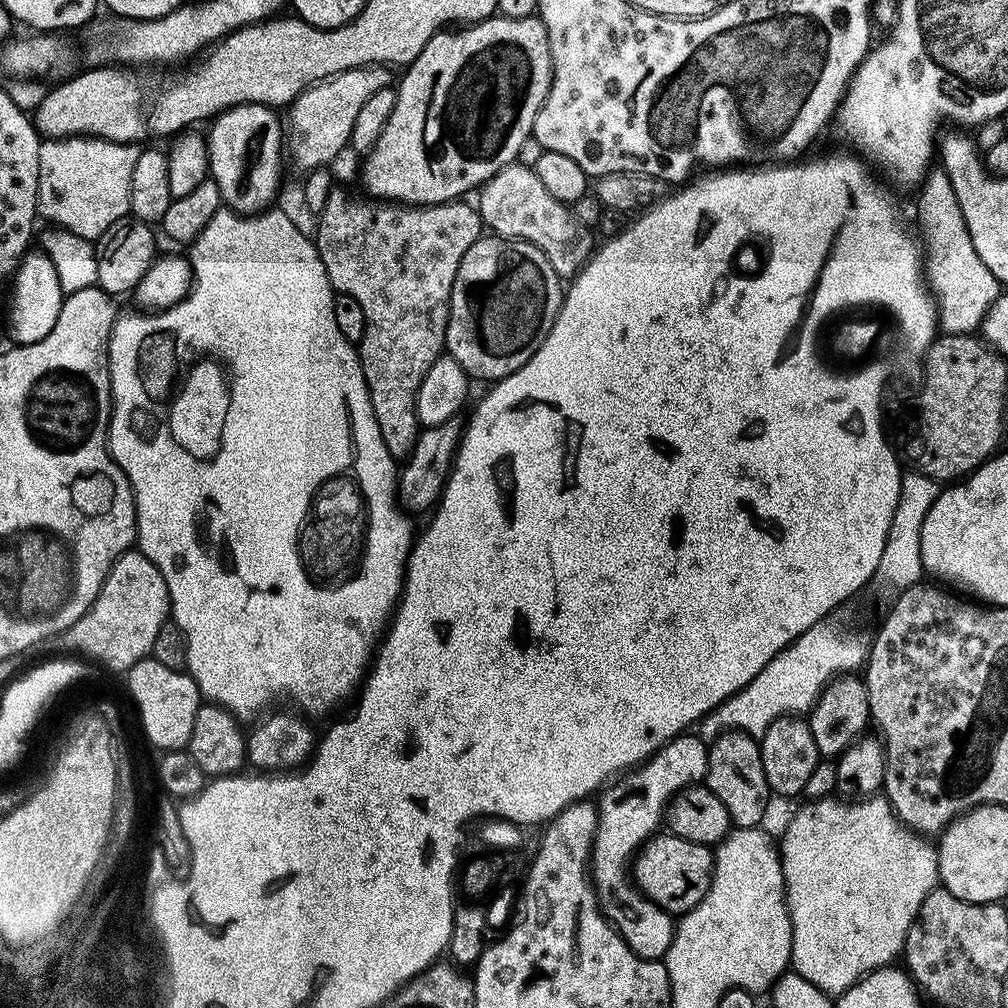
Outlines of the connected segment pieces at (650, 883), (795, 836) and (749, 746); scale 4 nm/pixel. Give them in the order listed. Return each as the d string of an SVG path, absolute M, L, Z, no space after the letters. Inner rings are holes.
M664 830L649 836L641 843L635 853L630 872L636 887L663 912L683 914L698 906L706 890L710 890L713 863L714 852L709 845L690 842L686 838L674 836Z
M873 794L867 798L857 799L857 804L848 800L816 800L813 804L804 804L796 812L796 817L788 824L788 833L784 836L782 863L784 865L784 890L788 898L788 910L792 913L792 963L791 967L806 982L812 982L828 996L840 996L850 986L857 984L863 976L877 972L879 968L891 965L896 955L905 951L908 934L916 922L922 902L932 889L937 887L940 871L936 861L936 848L928 845L923 835L909 828L899 816L896 809L888 803L883 795Z
M725 730L711 741L708 749L706 787L726 806L733 825L737 828L755 828L761 823L768 808L770 789L766 770L762 766L760 740L741 730Z

